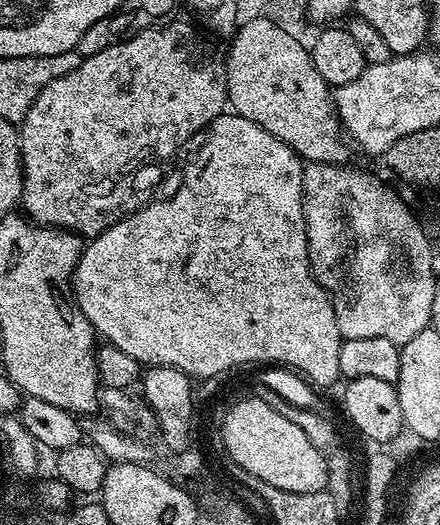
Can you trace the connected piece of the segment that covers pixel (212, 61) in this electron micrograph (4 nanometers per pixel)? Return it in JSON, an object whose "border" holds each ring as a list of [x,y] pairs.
{"border":[[[179,18],[149,28],[124,42],[116,42],[116,46],[108,46],[108,50],[100,50],[100,54],[83,56],[80,66],[72,70],[72,74],[64,74],[64,78],[56,78],[56,82],[48,82],[44,90],[32,102],[28,114],[20,125],[20,143],[22,146],[22,199],[20,208],[35,224],[44,224],[48,228],[65,228],[67,232],[83,238],[93,238],[108,230],[116,222],[120,222],[124,214],[129,214],[143,202],[151,199],[149,188],[154,180],[154,172],[150,168],[166,160],[177,148],[182,148],[194,135],[210,127],[210,123],[227,111],[226,99],[226,62],[225,59],[205,40],[203,33],[193,23],[185,24]]]}

